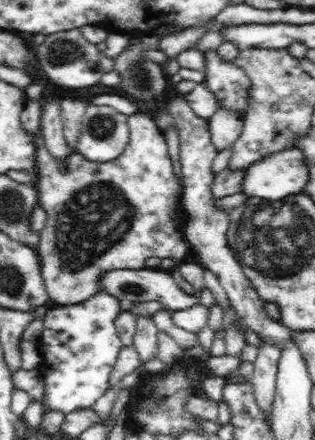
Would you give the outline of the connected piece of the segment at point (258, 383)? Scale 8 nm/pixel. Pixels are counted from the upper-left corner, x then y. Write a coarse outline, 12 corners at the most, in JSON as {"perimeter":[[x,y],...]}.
{"perimeter":[[262,341],[251,381],[268,420],[280,348]]}

